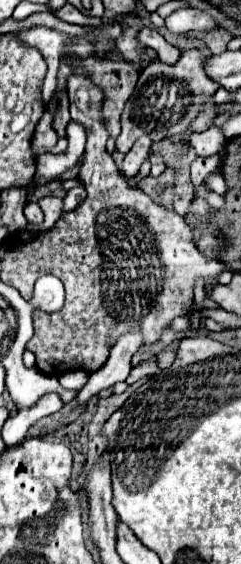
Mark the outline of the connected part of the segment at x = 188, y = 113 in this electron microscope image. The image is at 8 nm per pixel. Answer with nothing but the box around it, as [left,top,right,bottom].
[116,49,218,153]

